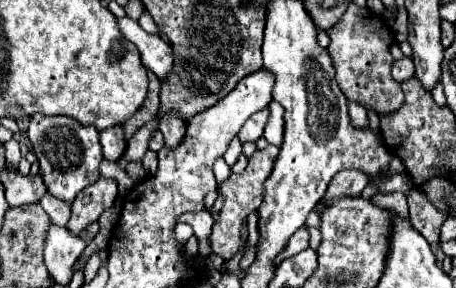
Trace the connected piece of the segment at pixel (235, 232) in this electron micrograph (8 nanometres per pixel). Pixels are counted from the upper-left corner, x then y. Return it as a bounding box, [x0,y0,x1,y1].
[210,146,278,260]

